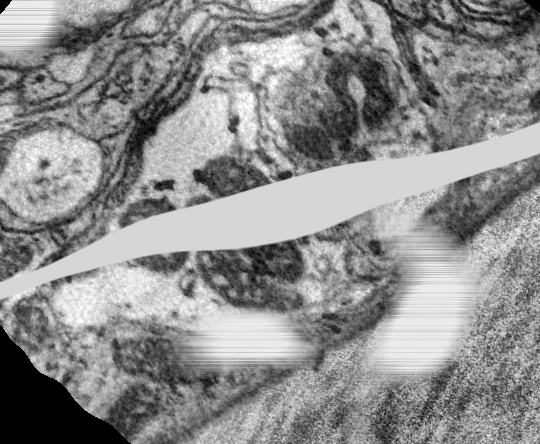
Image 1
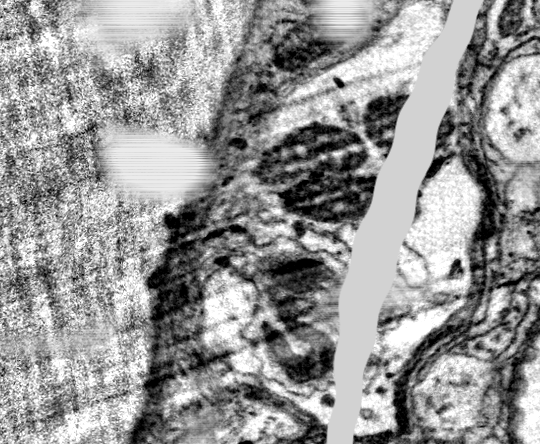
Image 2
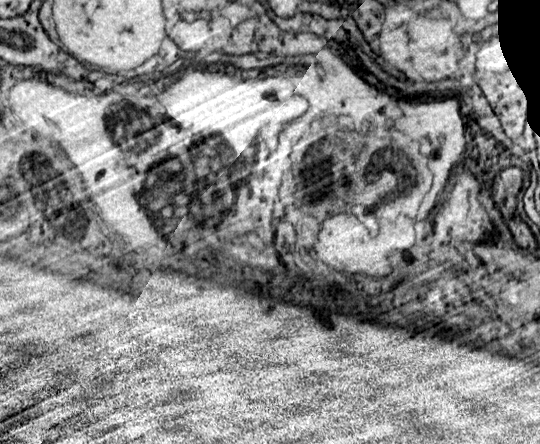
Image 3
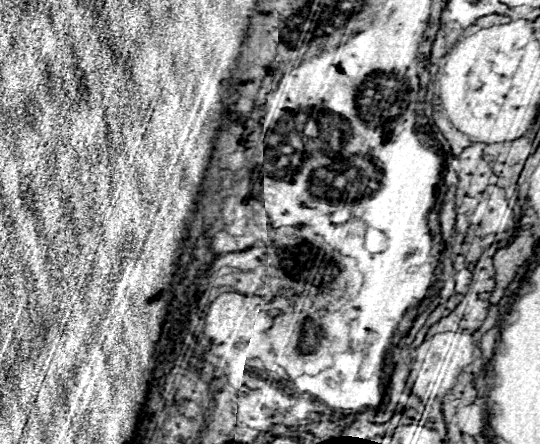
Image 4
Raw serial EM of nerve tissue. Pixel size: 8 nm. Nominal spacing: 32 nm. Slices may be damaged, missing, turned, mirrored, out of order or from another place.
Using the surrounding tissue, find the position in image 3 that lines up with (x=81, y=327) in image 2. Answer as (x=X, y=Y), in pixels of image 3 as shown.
(x=376, y=404)

